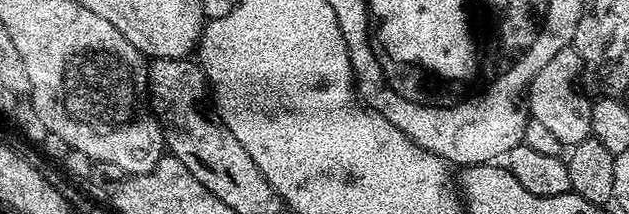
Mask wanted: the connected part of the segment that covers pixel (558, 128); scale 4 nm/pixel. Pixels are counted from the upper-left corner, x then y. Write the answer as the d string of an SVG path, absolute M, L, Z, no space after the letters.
M570 47L561 49L530 81L527 90L527 113L530 118L550 129L559 138L562 147L583 143L591 136L591 107L593 101L585 98L583 88L583 66L577 50Z

